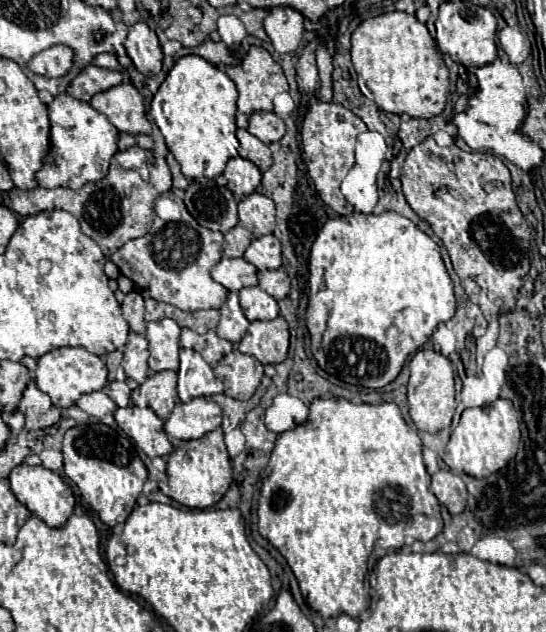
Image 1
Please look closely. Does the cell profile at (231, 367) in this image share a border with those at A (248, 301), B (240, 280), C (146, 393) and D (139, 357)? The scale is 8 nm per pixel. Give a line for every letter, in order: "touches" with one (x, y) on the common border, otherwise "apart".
A: apart
B: apart
C: apart
D: apart

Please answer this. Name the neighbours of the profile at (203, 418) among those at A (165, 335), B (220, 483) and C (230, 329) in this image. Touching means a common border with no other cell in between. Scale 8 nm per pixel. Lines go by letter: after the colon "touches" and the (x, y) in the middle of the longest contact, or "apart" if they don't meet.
A: apart
B: touches (199, 437)
C: apart

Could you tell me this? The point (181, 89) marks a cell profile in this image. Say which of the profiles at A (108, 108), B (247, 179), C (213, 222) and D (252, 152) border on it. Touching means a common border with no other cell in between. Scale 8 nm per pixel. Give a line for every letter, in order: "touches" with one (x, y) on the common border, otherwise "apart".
A: touches (148, 118)
B: touches (227, 162)
C: touches (202, 179)
D: touches (237, 141)

